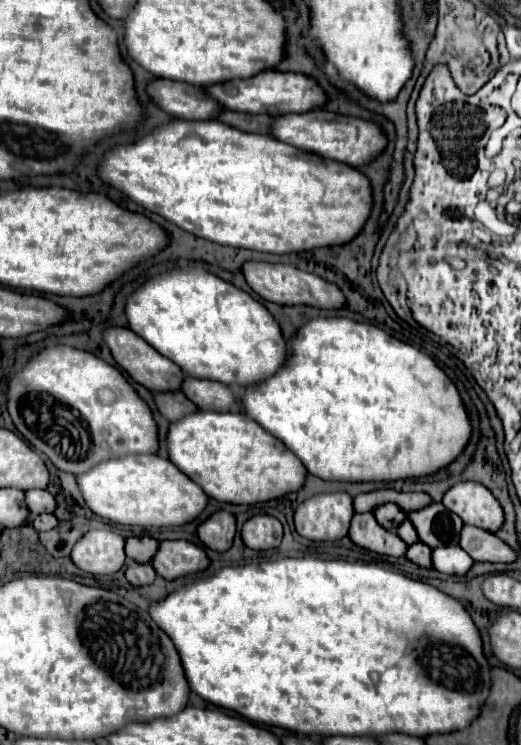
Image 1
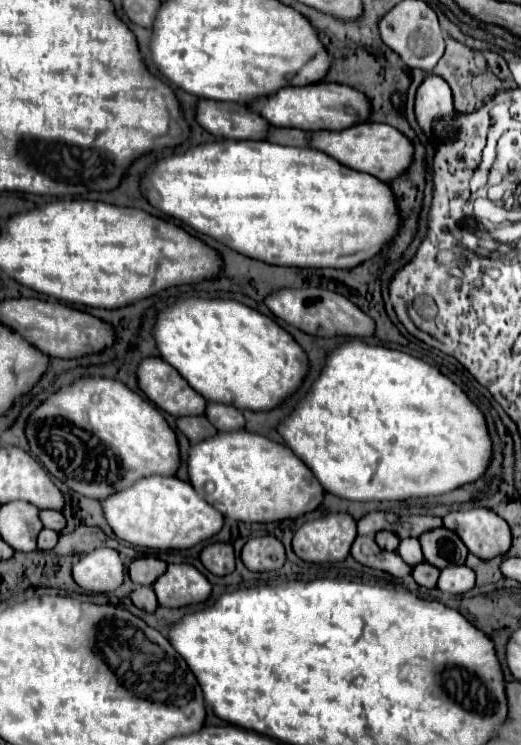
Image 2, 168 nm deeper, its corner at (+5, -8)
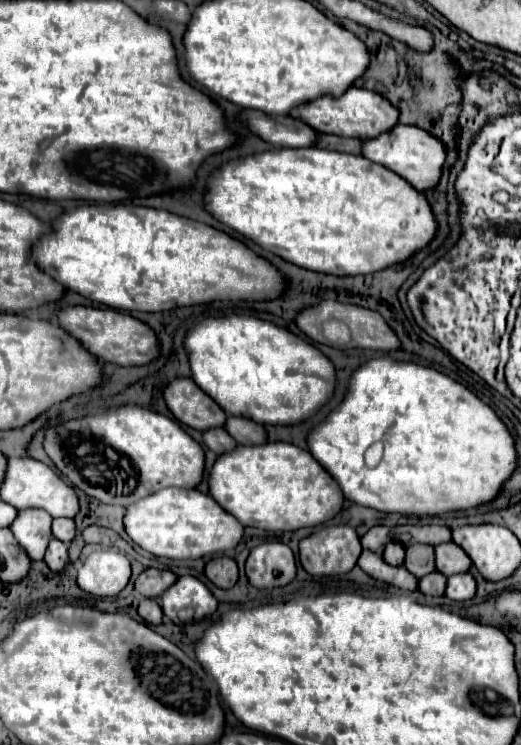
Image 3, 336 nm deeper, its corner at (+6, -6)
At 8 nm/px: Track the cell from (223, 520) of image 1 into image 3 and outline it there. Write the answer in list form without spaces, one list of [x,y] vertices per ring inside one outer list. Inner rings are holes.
[[[228,556],[210,560],[206,564],[206,570],[204,572],[206,572],[208,580],[212,580],[220,588],[230,588],[238,580],[238,566],[236,566],[234,558],[228,558]]]

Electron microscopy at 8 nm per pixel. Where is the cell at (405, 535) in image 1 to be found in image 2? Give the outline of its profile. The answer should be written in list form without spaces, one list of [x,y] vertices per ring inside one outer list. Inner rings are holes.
[[[417,538],[401,540],[397,552],[399,552],[399,556],[401,556],[407,564],[411,564],[411,568],[417,566],[417,564],[421,564],[421,562],[425,560],[425,558],[423,558],[423,552],[421,552],[421,544],[419,544]]]

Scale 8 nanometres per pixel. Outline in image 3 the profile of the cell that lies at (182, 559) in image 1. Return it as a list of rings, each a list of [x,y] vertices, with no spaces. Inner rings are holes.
[[[180,576],[170,588],[164,590],[160,596],[160,606],[164,614],[176,622],[178,610],[192,608],[196,620],[216,612],[218,600],[212,596],[212,592],[194,576]]]

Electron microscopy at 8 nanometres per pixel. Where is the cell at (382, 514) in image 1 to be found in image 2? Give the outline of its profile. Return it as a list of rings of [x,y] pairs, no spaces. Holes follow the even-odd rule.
[[[379,532],[375,536],[375,542],[379,544],[379,548],[383,548],[387,552],[395,552],[397,550],[397,544],[399,544],[399,538],[393,532]]]

